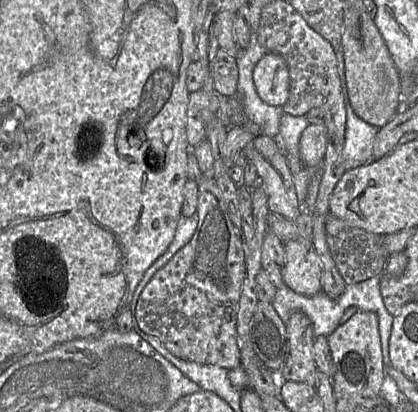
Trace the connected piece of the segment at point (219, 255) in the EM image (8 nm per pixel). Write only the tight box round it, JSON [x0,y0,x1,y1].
[135,176,245,370]

